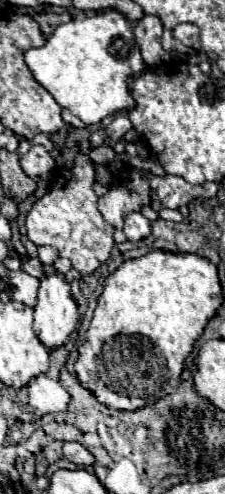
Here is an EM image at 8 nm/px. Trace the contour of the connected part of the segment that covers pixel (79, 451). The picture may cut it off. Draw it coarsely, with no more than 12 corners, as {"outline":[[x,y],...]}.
{"outline":[[63,443],[63,455],[79,467],[95,457],[81,443]]}

